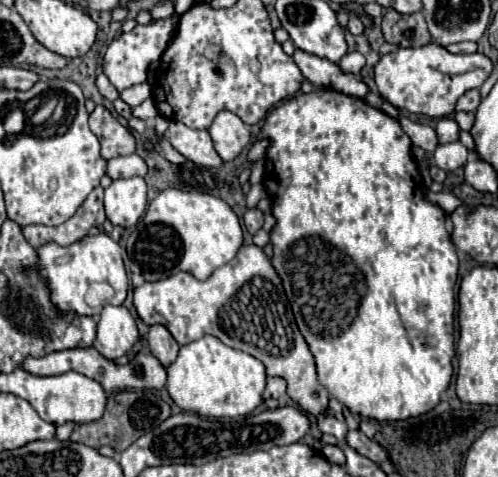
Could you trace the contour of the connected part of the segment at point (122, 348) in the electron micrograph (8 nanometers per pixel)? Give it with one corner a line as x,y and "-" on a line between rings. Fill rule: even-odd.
105,305
99,323
97,323
97,339
93,343
99,353
107,359
123,357
137,341
137,323
125,305

